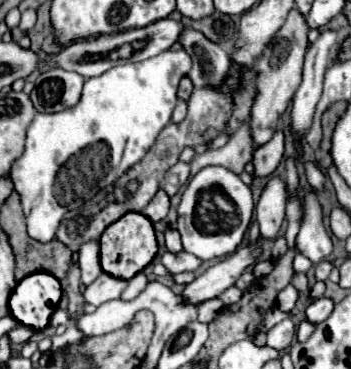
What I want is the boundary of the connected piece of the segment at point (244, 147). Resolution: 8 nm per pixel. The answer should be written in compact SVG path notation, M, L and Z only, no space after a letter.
M241 123L241 127L233 133L229 143L221 149L207 149L201 155L195 155L191 161L191 177L207 165L221 165L233 173L243 173L245 165L253 157L253 139L249 131L249 123Z

